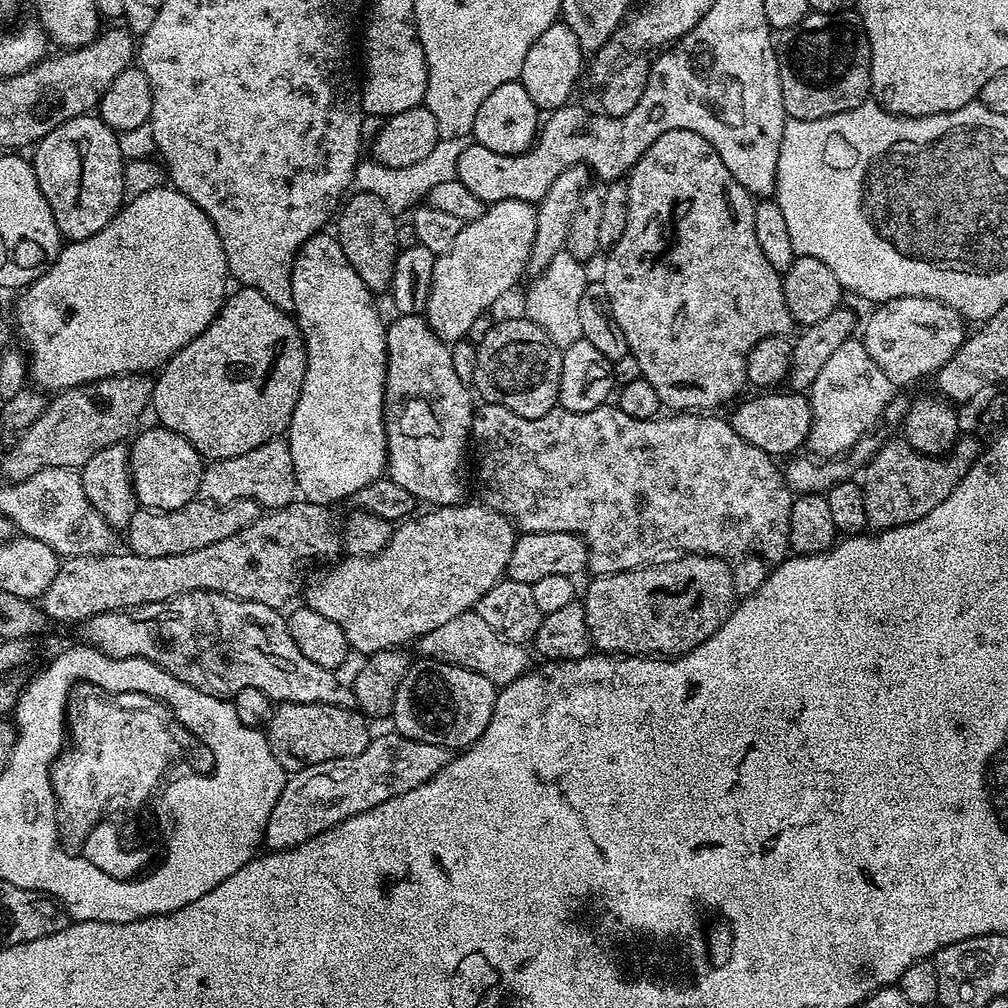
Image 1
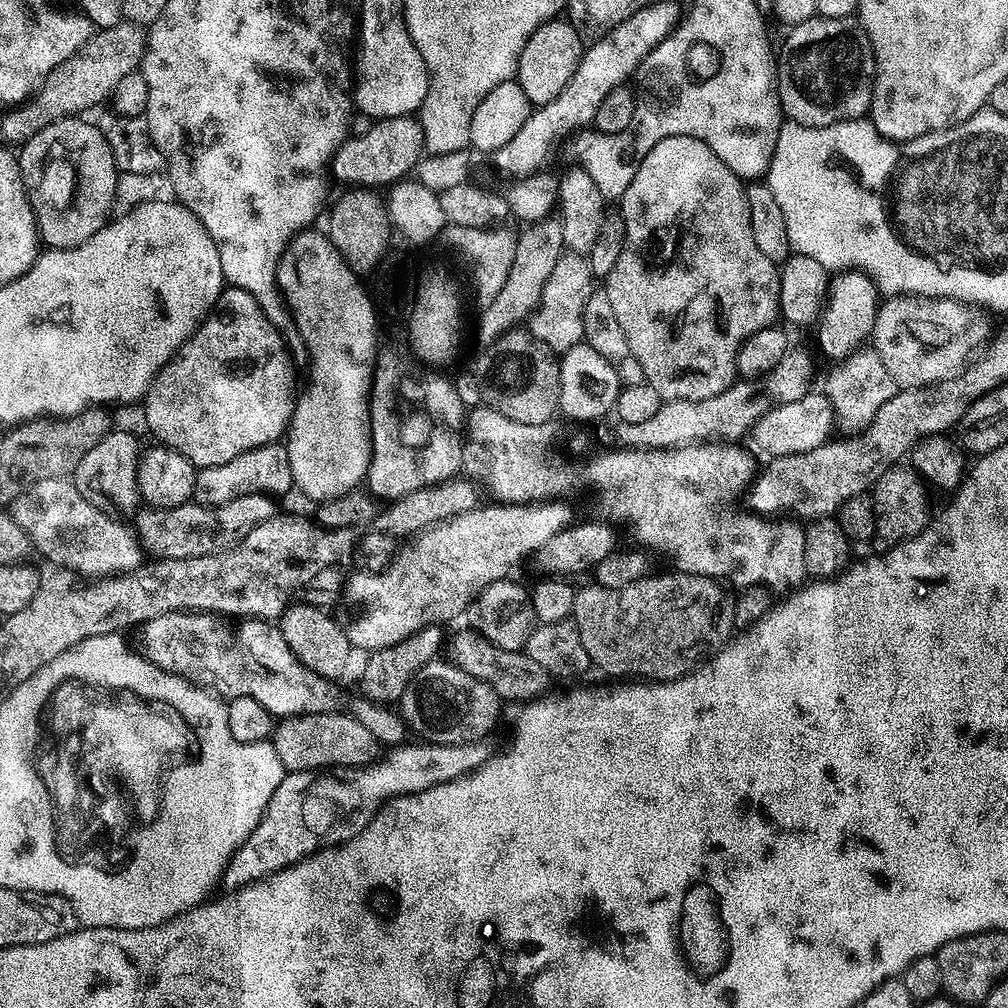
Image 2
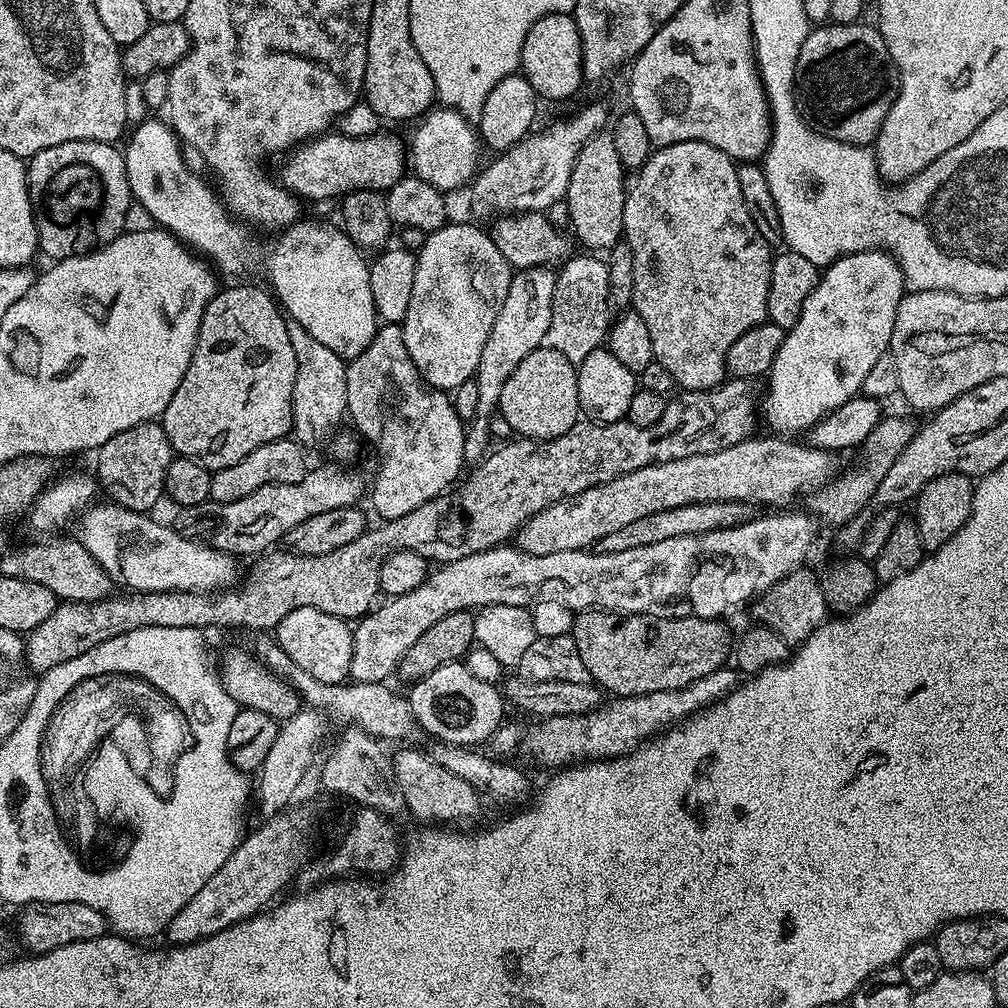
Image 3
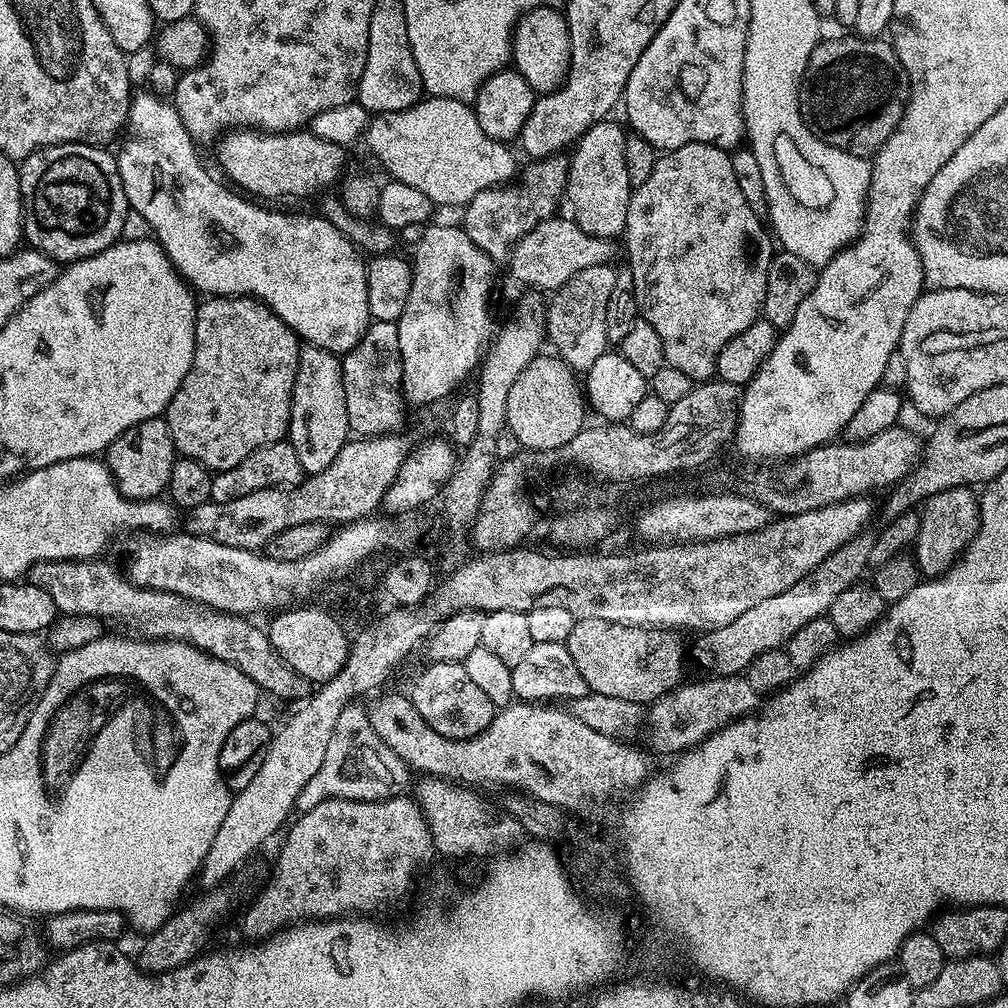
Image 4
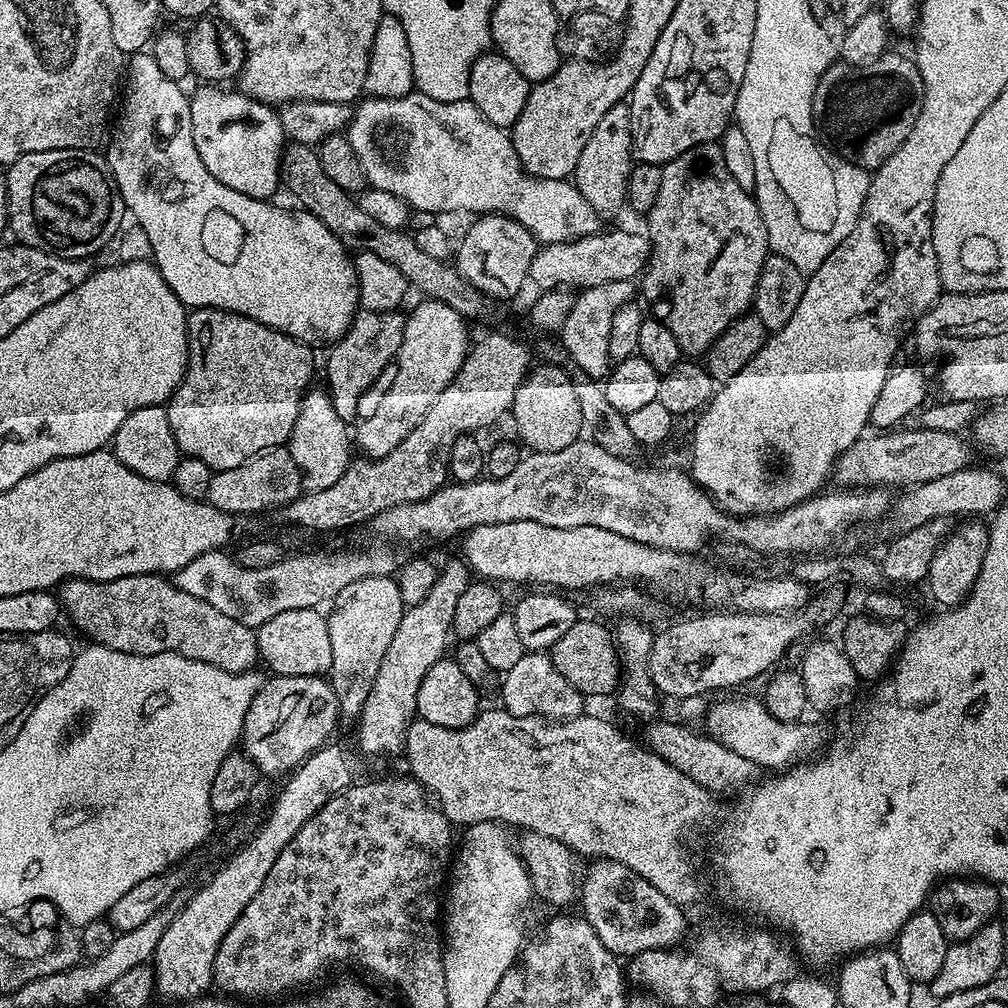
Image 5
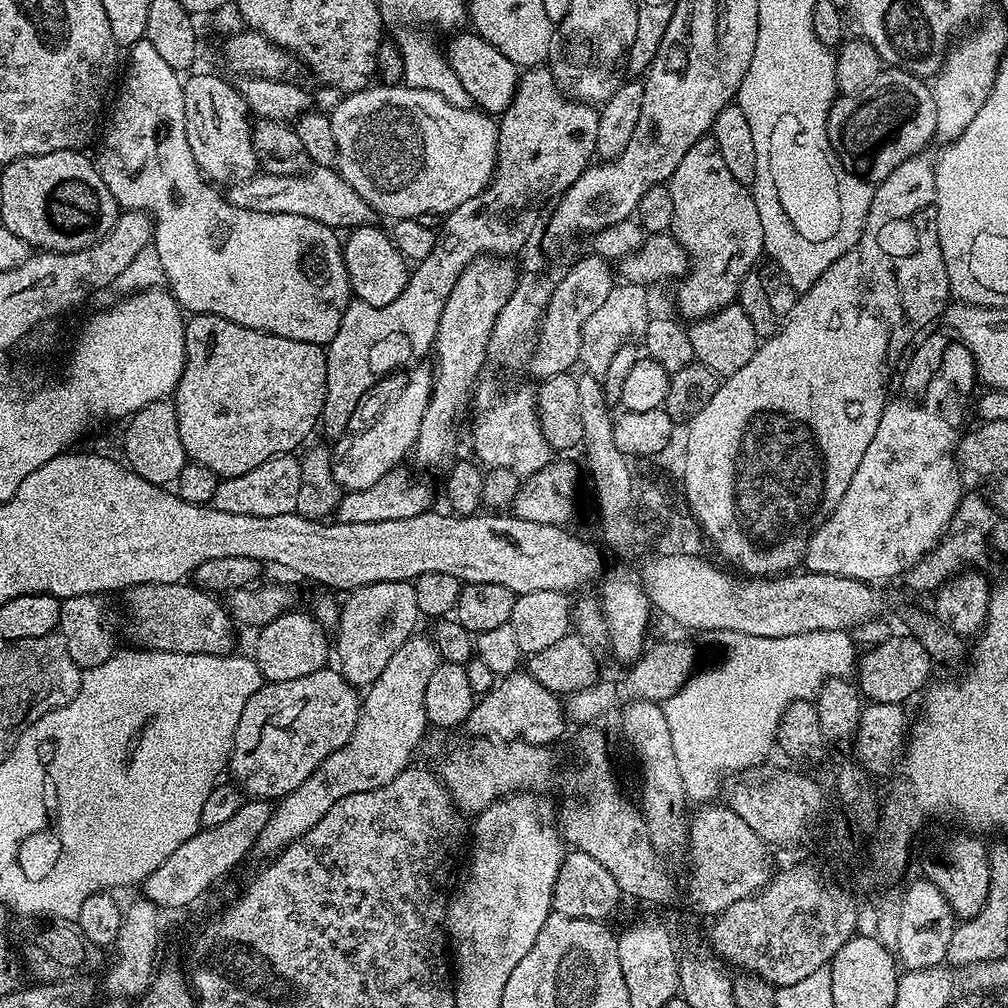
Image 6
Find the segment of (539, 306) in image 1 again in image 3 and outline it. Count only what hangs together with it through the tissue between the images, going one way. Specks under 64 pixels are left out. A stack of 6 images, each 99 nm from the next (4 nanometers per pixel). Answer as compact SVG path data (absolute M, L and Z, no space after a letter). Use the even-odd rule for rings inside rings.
M571 255L559 265L547 339L550 347L558 350L558 354L566 354L566 358L577 366L584 361L586 354L605 343L610 327L608 265L601 257L600 260L596 257L599 255L584 255L588 256Z

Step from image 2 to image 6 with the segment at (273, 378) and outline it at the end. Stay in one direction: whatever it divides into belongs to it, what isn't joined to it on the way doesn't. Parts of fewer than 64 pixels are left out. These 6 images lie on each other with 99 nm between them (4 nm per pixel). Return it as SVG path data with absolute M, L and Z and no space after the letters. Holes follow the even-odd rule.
M209 312L192 314L187 317L184 326L186 350L184 351L184 369L174 393L176 417L178 418L178 438L182 438L185 457L191 463L210 466L214 474L221 478L246 474L246 470L254 470L254 466L262 466L275 456L286 456L295 453L296 447L311 434L320 424L320 412L324 409L326 398L326 358L327 351L319 344L298 342L294 338L282 338L262 330L254 330L246 326L238 326L238 322L230 322L224 316L215 316Z

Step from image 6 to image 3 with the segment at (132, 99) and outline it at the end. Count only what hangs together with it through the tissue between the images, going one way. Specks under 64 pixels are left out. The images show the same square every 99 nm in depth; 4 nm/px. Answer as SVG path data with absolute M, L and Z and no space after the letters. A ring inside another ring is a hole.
M163 119L144 120L127 137L128 149L123 149L122 155L126 166L126 178L132 191L133 201L146 206L150 210L153 221L159 227L177 236L182 243L187 244L193 252L207 258L213 265L225 264L232 268L240 260L240 251L244 248L245 225L237 217L231 215L220 199L217 189L211 183L207 184L196 172L191 172L184 165L184 156L180 153L181 141L175 132ZM301 218L277 236L280 237L268 256L268 280L272 283L271 291L281 309L310 334L314 334L314 338L318 338L322 346L330 346L330 350L334 350L334 354L338 354L346 362L353 360L355 356L362 354L362 350L366 350L366 346L372 344L378 331L374 294L370 294L369 261L365 253L345 234L343 227L336 225L335 228L320 220Z

